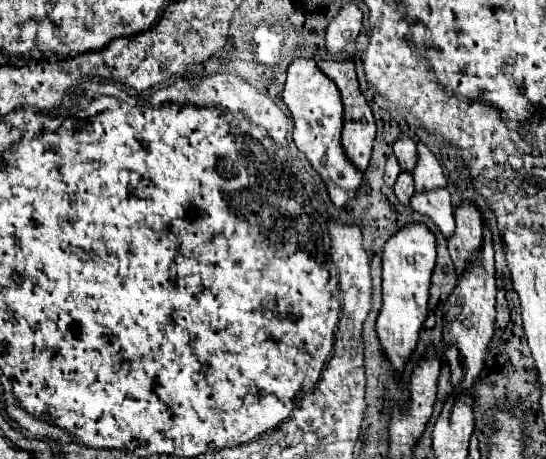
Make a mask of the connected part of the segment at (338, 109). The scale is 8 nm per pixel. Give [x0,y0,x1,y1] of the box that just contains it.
[283,58,363,208]

